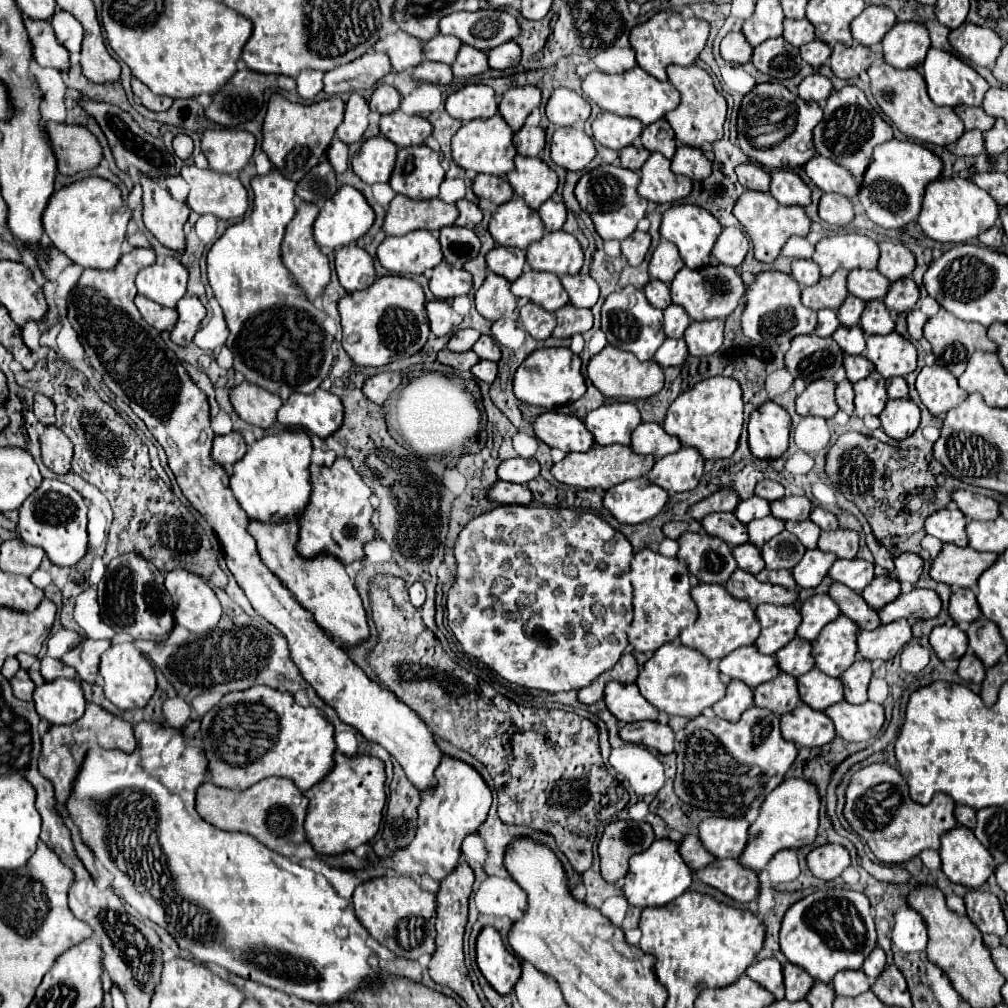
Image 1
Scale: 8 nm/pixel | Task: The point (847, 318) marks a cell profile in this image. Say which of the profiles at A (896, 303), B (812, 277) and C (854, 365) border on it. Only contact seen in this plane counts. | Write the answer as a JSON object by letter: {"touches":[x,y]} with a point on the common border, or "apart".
{"A":"apart","B":"apart","C":"apart"}

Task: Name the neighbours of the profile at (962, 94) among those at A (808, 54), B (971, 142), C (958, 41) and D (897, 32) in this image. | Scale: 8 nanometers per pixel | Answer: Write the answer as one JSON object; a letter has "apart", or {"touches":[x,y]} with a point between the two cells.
{"A":"apart","B":"apart","C":{"touches":[962,59]},"D":{"touches":[925,57]}}

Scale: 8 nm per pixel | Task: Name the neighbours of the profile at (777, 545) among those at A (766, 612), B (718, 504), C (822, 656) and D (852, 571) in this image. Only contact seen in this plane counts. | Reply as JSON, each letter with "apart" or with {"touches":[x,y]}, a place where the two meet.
{"A":"apart","B":"apart","C":"apart","D":"apart"}

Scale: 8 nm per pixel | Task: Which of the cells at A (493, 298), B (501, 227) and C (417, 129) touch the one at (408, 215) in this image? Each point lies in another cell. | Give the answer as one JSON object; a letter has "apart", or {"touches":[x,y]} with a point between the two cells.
{"A":"apart","B":"apart","C":"apart"}

